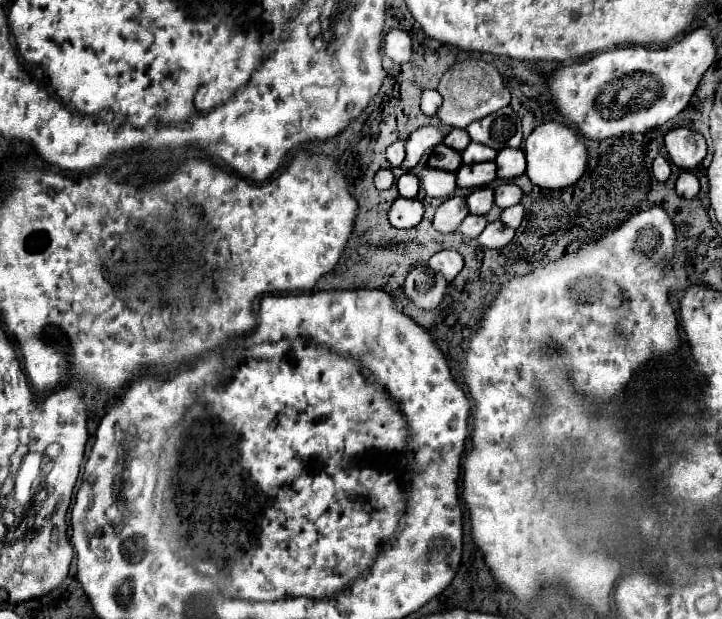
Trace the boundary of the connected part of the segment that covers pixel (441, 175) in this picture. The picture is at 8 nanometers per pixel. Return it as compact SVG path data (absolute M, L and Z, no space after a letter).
M424 167L420 185L430 197L450 197L456 191L456 175L434 167Z

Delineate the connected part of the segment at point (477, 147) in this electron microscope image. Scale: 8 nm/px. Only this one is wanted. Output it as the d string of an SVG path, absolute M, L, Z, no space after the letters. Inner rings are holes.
M470 143L464 151L462 151L462 161L466 165L470 163L480 163L480 161L494 161L496 159L496 151L486 147L486 145L480 145L480 143Z

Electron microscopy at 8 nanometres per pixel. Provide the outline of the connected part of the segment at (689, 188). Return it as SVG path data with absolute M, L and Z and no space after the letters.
M682 171L676 179L676 193L684 199L694 199L700 191L700 181L694 171Z

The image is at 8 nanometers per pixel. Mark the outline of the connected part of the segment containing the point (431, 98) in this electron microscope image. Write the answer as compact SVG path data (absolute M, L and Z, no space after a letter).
M426 89L426 93L422 93L422 111L424 111L428 117L430 117L430 115L436 115L440 103L442 103L442 97L440 97L436 91Z

